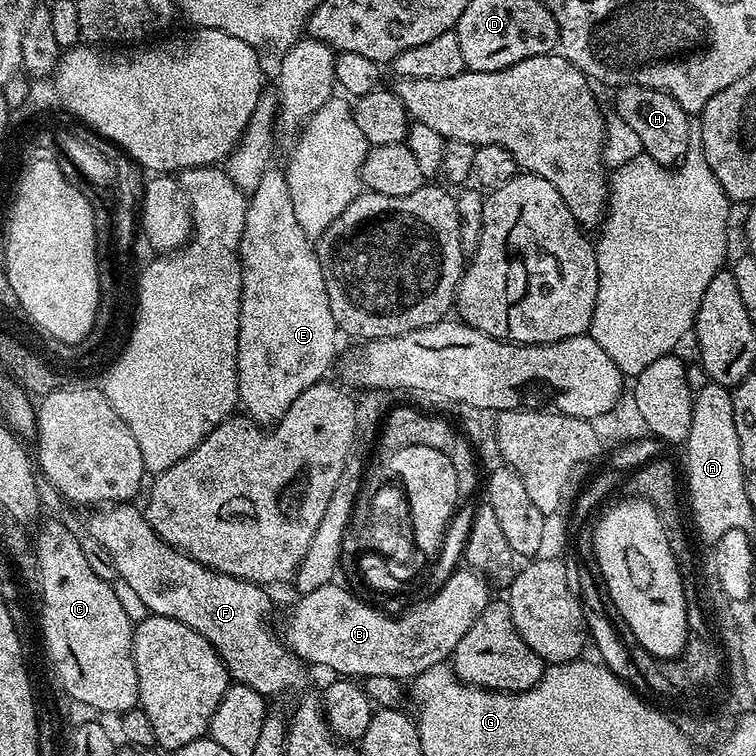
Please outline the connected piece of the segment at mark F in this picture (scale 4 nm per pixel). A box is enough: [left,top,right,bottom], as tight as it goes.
[87,502,305,698]

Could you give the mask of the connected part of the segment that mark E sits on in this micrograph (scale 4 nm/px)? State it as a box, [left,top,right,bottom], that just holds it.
[238,167,340,426]

